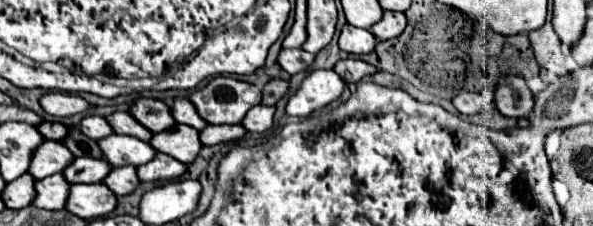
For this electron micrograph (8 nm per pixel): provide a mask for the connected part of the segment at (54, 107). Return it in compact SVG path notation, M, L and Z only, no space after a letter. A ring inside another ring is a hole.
M49 92L41 98L41 106L51 116L73 116L73 114L87 112L91 104L85 98L75 96L75 94Z

